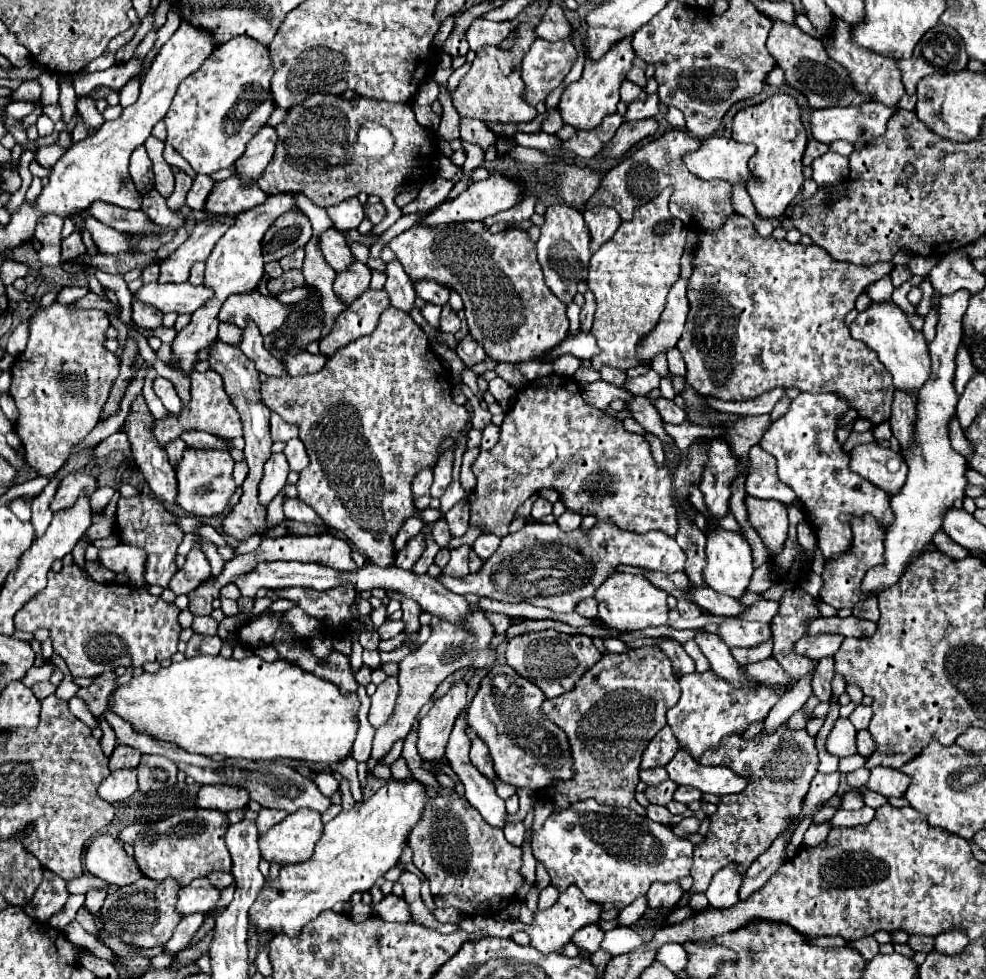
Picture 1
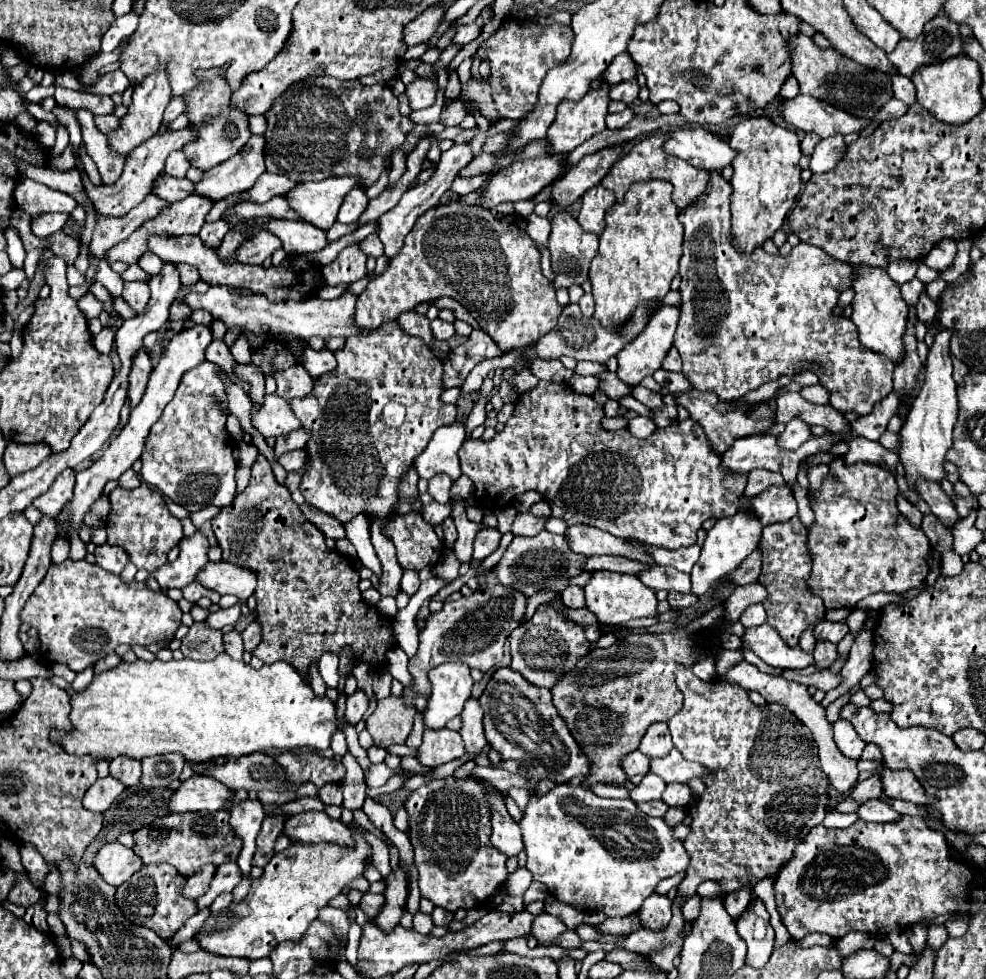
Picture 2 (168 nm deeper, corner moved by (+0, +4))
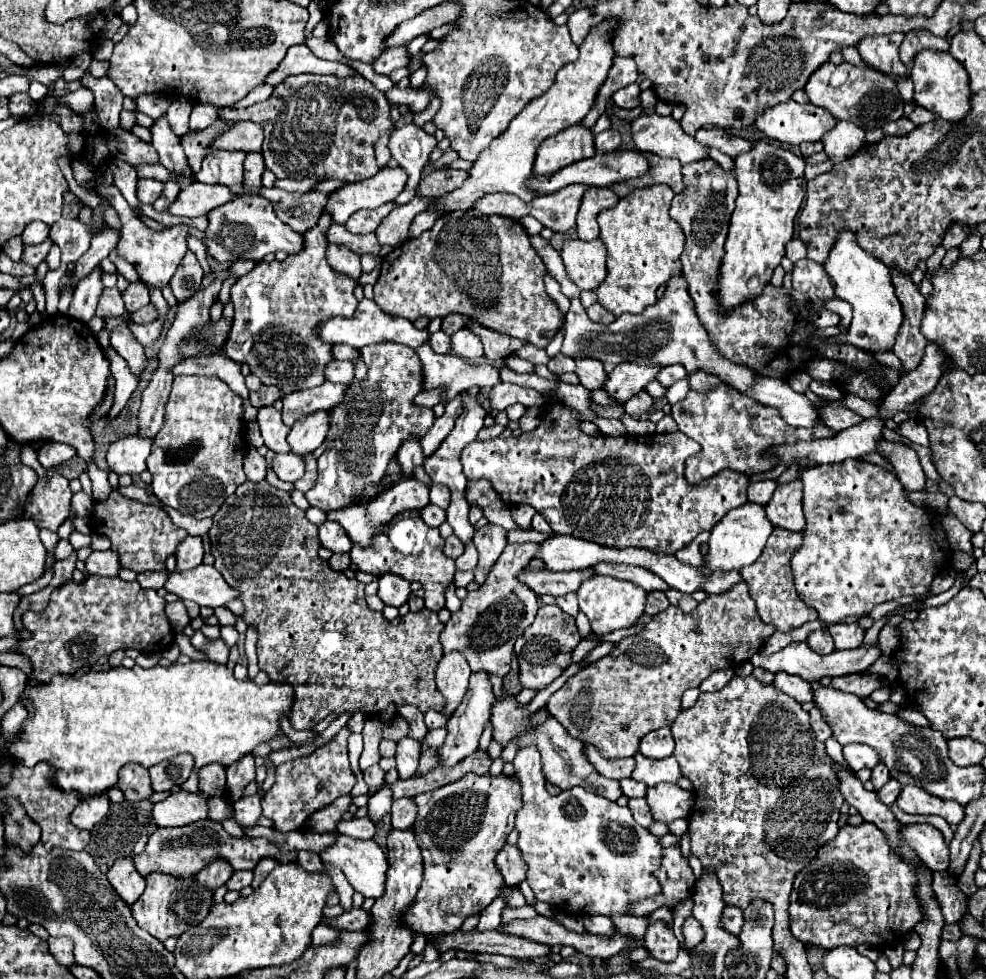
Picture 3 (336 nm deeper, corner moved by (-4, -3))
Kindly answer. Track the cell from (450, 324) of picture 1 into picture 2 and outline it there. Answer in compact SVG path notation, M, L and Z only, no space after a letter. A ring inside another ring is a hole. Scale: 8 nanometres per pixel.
M439 317L431 323L431 331L433 331L433 335L439 337L439 339L449 339L451 335L455 335L455 327L453 327L453 323L447 323L447 321L439 319Z

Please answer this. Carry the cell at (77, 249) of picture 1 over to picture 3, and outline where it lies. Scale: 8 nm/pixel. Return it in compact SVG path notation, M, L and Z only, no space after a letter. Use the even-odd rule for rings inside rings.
M97 184L95 192L99 196L103 196L103 198L107 198L109 204L119 212L119 218L121 218L121 224L123 224L121 226L121 238L119 238L119 244L117 244L119 256L135 266L135 270L137 270L137 274L139 274L139 278L141 278L141 282L145 286L151 286L151 288L157 288L157 290L167 286L171 276L175 274L183 254L187 252L185 236L189 234L189 226L179 224L179 226L173 226L173 228L169 228L165 232L153 232L137 218L137 214L127 204L127 200L121 196L121 192L117 190L115 184Z

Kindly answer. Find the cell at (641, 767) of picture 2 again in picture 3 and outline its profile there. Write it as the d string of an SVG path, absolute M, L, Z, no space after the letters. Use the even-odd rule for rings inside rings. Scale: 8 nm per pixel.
M583 744L583 750L585 750L585 756L591 760L591 764L595 766L595 770L601 776L607 776L607 778L613 778L613 780L621 780L621 778L629 778L631 776L633 758L607 760L607 758L601 756L601 752L595 746L589 746L589 744Z

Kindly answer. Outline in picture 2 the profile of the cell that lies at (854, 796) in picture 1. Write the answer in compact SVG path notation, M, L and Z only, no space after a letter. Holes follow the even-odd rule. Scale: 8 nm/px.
M871 775L867 781L861 781L857 783L853 789L851 789L851 799L857 801L857 803L865 803L869 799L879 799L883 795L883 787L881 787L881 781L879 781L879 775Z

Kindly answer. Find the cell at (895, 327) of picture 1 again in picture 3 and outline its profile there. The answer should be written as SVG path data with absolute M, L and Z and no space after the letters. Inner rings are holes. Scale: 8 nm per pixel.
M841 230L835 244L823 262L827 276L835 286L835 296L853 306L853 320L849 332L843 336L828 338L828 343L851 344L861 350L891 350L895 344L895 334L903 322L903 312L891 284L891 270L883 266L871 252L865 252L851 230Z

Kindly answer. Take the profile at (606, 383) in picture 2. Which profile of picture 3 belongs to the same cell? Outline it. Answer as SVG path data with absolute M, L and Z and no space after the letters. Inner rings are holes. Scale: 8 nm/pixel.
M575 356L575 374L579 376L579 384L583 384L587 390L603 388L603 378L607 378L599 360L583 356Z

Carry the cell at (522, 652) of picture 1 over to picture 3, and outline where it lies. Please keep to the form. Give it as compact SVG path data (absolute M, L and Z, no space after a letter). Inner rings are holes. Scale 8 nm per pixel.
M541 606L535 622L515 642L515 654L517 654L519 670L521 670L519 682L525 688L533 688L533 690L541 690L549 686L569 666L571 652L579 644L579 640L581 636L577 632L573 616L561 612L557 606Z

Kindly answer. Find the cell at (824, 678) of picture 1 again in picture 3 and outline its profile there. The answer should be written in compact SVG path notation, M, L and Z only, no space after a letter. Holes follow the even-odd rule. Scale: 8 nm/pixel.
M815 630L815 632L811 632L811 634L807 636L805 644L807 644L813 652L817 652L817 654L831 654L831 652L835 650L833 638L831 638L829 630Z

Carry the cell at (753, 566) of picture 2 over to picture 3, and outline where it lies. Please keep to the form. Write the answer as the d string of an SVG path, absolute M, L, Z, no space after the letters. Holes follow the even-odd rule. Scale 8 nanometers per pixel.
M739 582L737 586L733 586L733 590L725 594L707 596L689 614L685 614L677 606L669 606L667 610L655 614L641 632L617 642L605 658L589 664L573 678L569 678L565 686L549 698L547 710L567 728L573 738L579 738L581 742L589 742L599 748L603 758L633 756L639 750L639 742L645 734L671 726L675 722L677 714L681 712L681 696L685 690L697 688L715 670L737 670L737 666L749 662L751 656L761 650L765 640L773 632L775 626L761 622L745 582Z

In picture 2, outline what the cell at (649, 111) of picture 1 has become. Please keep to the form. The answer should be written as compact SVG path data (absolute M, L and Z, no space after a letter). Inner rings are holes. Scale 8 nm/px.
M627 107L627 109L621 111L621 113L611 113L611 115L607 115L607 127L609 127L609 129L621 129L621 127L627 125L633 117L635 117L635 113L633 113L631 107Z

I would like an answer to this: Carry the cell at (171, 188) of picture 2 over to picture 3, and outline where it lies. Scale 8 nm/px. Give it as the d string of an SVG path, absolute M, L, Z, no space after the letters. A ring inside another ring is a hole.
M139 180L137 182L137 198L141 204L153 204L163 190L163 182L159 180Z

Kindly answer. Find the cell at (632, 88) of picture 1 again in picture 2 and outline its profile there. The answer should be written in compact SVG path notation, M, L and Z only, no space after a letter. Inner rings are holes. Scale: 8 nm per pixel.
M635 79L621 81L621 83L617 83L617 85L611 87L611 99L625 101L627 105L635 103L637 101L637 95L639 95L639 83Z

